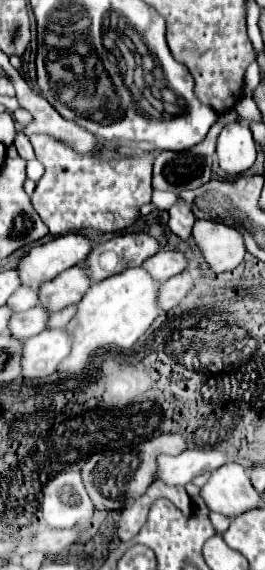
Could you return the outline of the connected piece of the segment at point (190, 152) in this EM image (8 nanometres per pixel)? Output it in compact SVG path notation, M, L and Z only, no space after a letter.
M228 109L226 113L222 113L218 117L218 121L210 127L206 139L200 145L194 145L192 149L186 149L184 153L176 153L176 151L160 151L154 159L154 177L152 177L152 187L160 189L160 191L172 191L172 193L182 193L186 189L196 189L204 183L210 181L212 177L212 161L214 161L214 147L216 147L216 139L222 131L224 125L232 123L238 119L238 113L234 113L232 109Z

